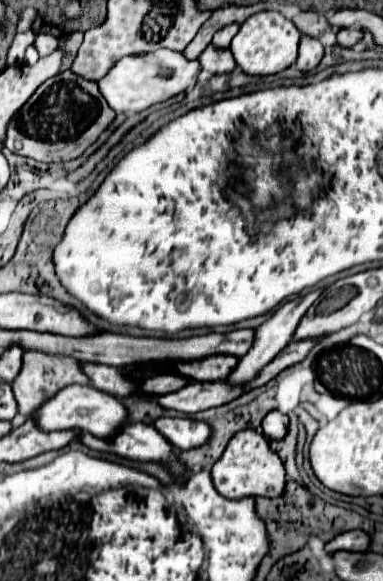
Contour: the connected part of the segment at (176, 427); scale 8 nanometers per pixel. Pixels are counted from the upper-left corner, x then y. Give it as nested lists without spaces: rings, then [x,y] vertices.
[[[168,416],[156,418],[154,428],[174,448],[194,448],[196,444],[204,444],[204,440],[208,440],[212,432],[206,422],[198,422],[190,418],[168,418]]]

